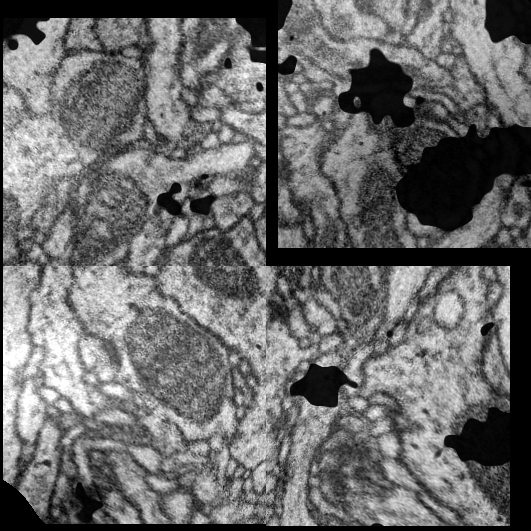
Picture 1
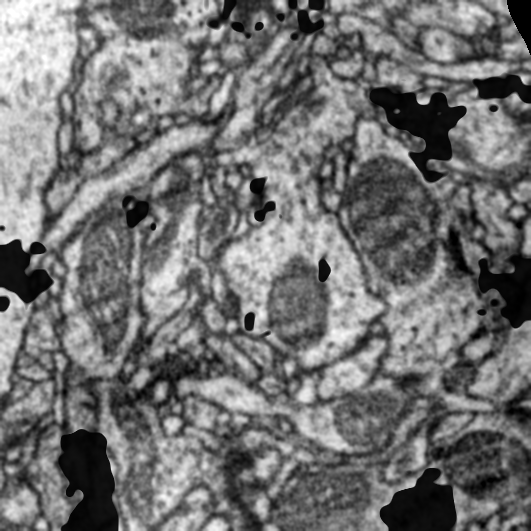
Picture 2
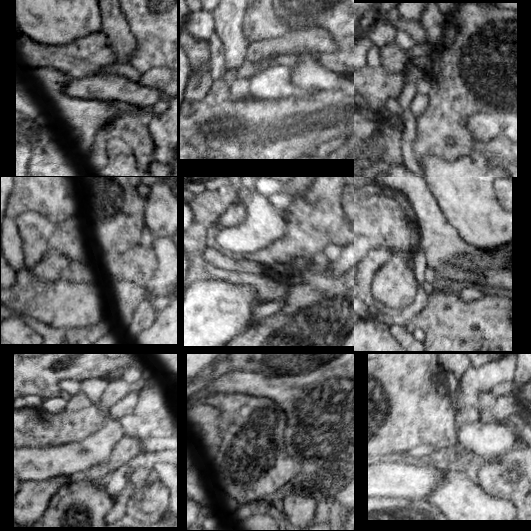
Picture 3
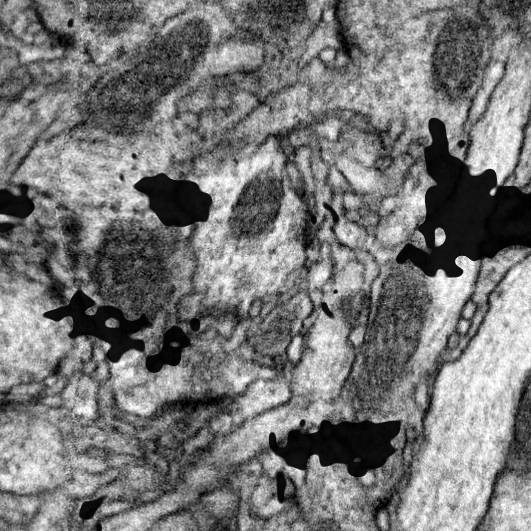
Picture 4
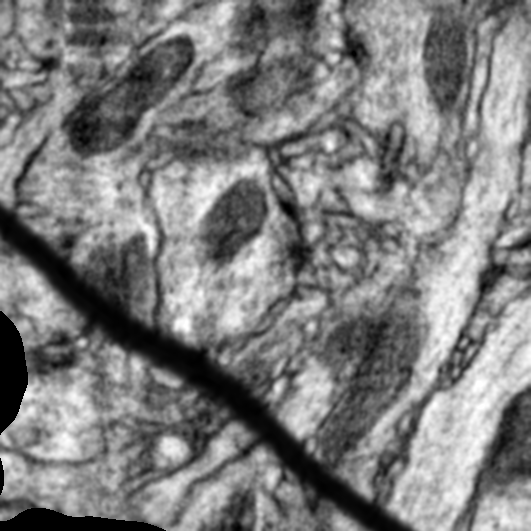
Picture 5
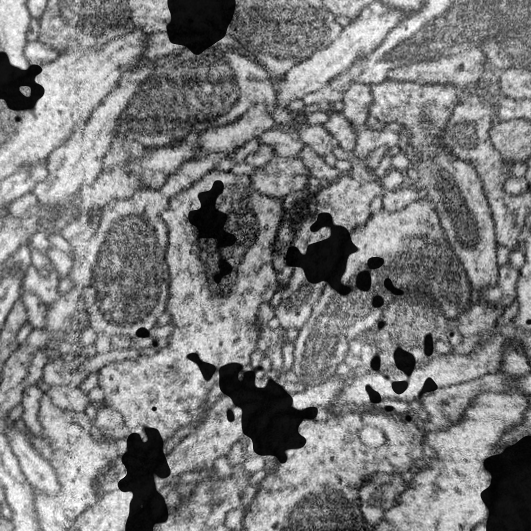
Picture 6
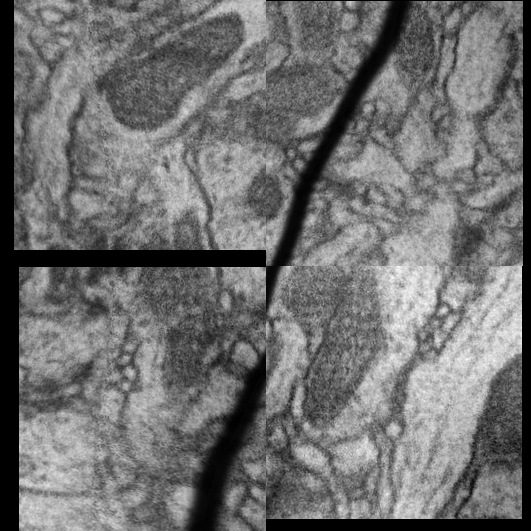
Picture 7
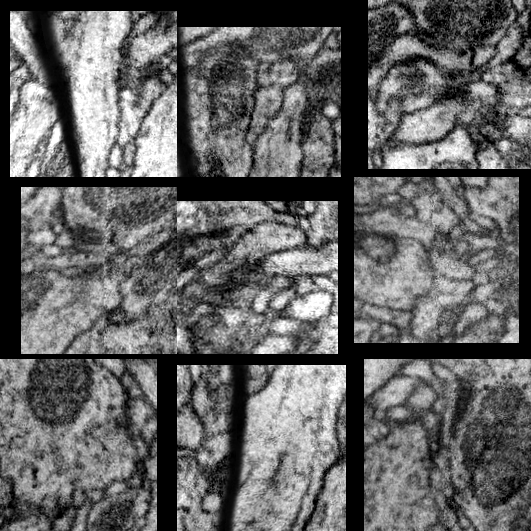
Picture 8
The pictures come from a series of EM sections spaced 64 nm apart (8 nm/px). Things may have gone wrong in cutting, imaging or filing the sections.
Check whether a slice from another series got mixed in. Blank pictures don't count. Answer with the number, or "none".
3

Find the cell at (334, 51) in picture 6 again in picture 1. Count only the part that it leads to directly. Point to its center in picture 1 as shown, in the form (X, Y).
(168, 112)

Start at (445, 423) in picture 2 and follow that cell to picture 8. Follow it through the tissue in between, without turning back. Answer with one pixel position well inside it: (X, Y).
(148, 247)

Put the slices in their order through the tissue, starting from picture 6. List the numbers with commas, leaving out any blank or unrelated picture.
6, 1, 2, 8, 4, 5, 7

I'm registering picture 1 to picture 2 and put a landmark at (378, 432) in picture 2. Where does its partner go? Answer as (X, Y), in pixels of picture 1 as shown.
(98, 197)

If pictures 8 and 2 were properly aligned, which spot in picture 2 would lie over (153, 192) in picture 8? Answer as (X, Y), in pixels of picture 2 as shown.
(469, 462)

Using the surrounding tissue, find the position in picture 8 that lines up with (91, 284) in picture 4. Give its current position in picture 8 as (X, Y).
(463, 450)

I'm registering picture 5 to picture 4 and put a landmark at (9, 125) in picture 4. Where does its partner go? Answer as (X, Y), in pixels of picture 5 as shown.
(0, 148)

